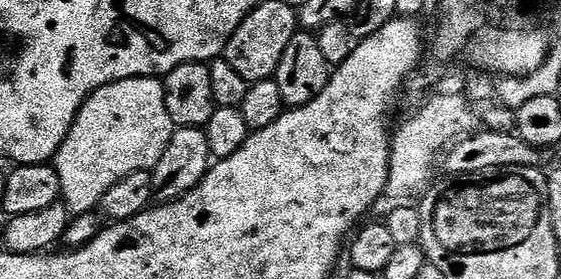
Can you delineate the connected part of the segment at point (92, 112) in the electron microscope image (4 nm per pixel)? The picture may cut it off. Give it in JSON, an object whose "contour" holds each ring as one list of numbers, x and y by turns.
{"contour":[[136,76,116,80,92,92,51,161,59,174,61,195,70,213,82,216,94,211,115,182,127,178,127,174,150,171,163,158,174,131,160,79]]}

